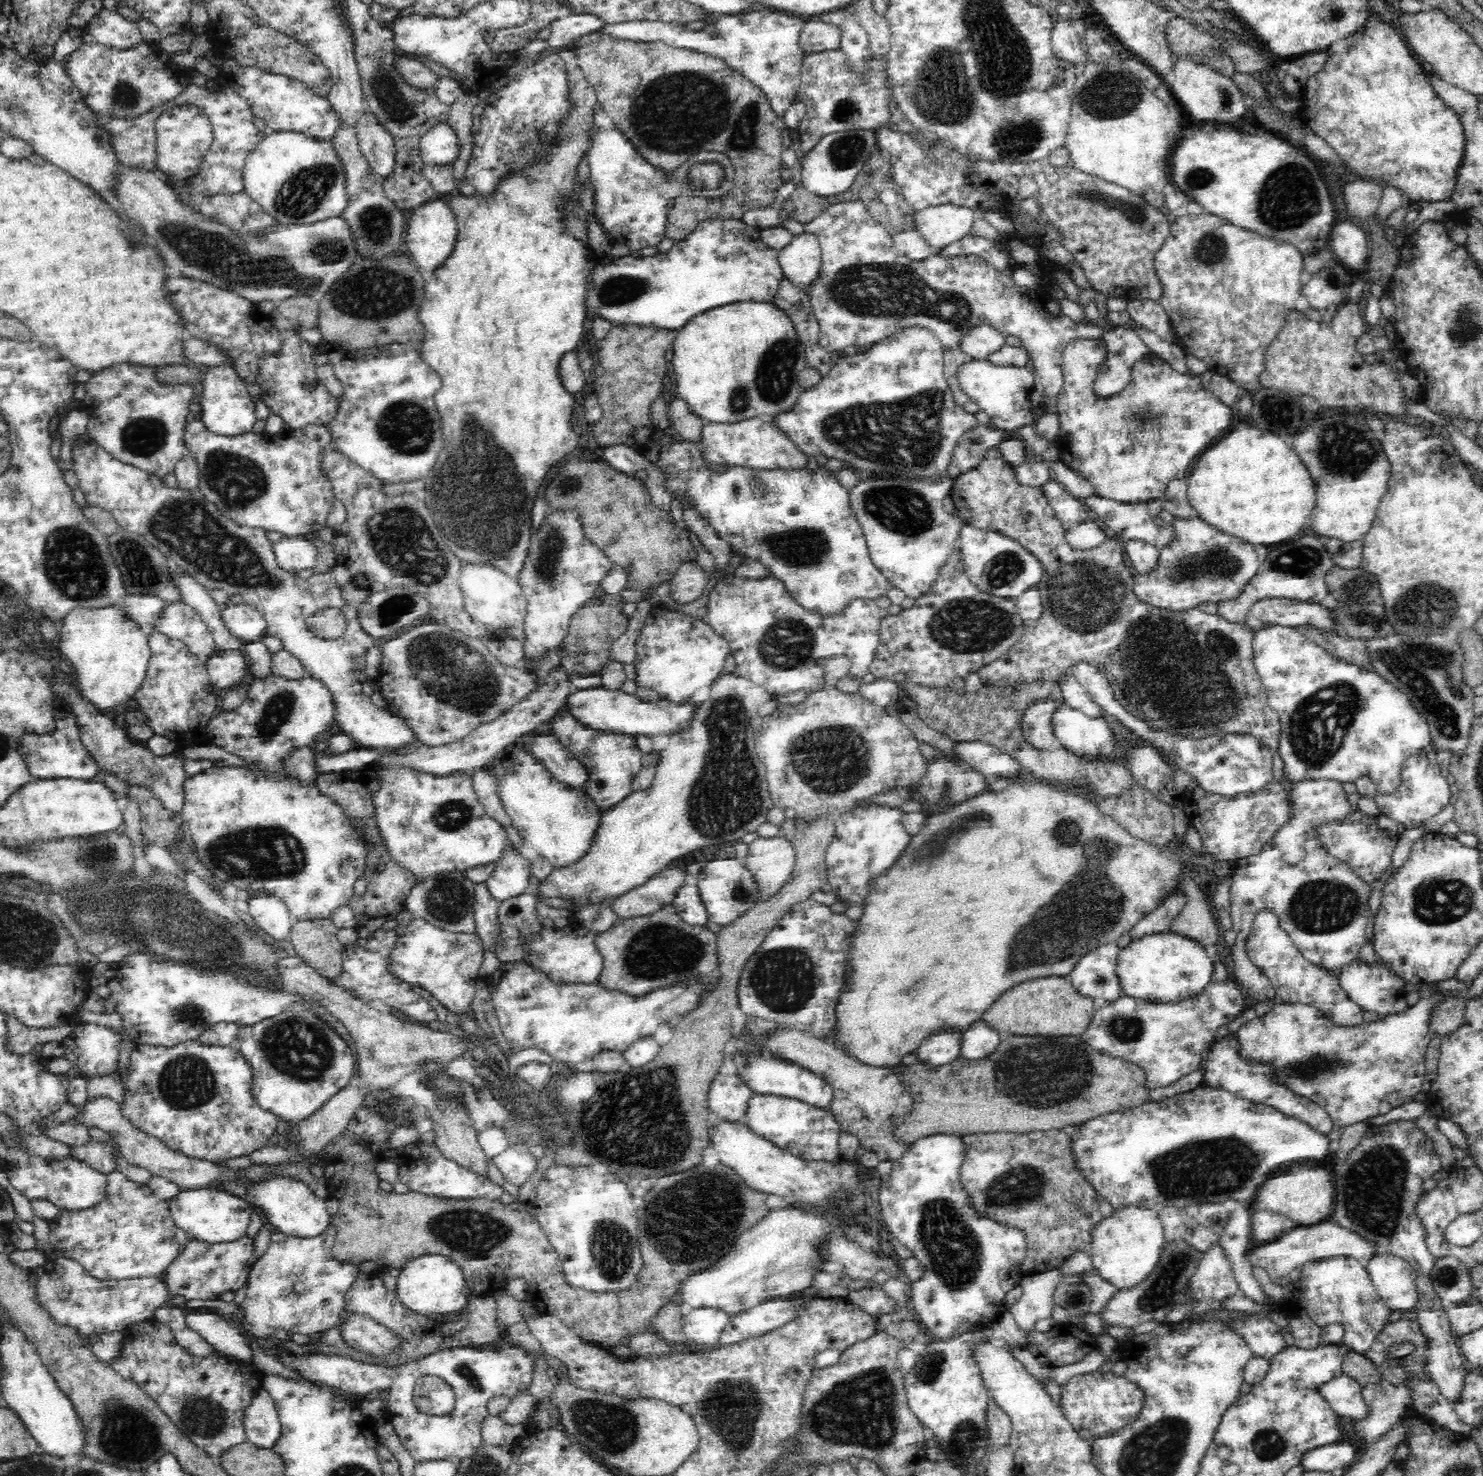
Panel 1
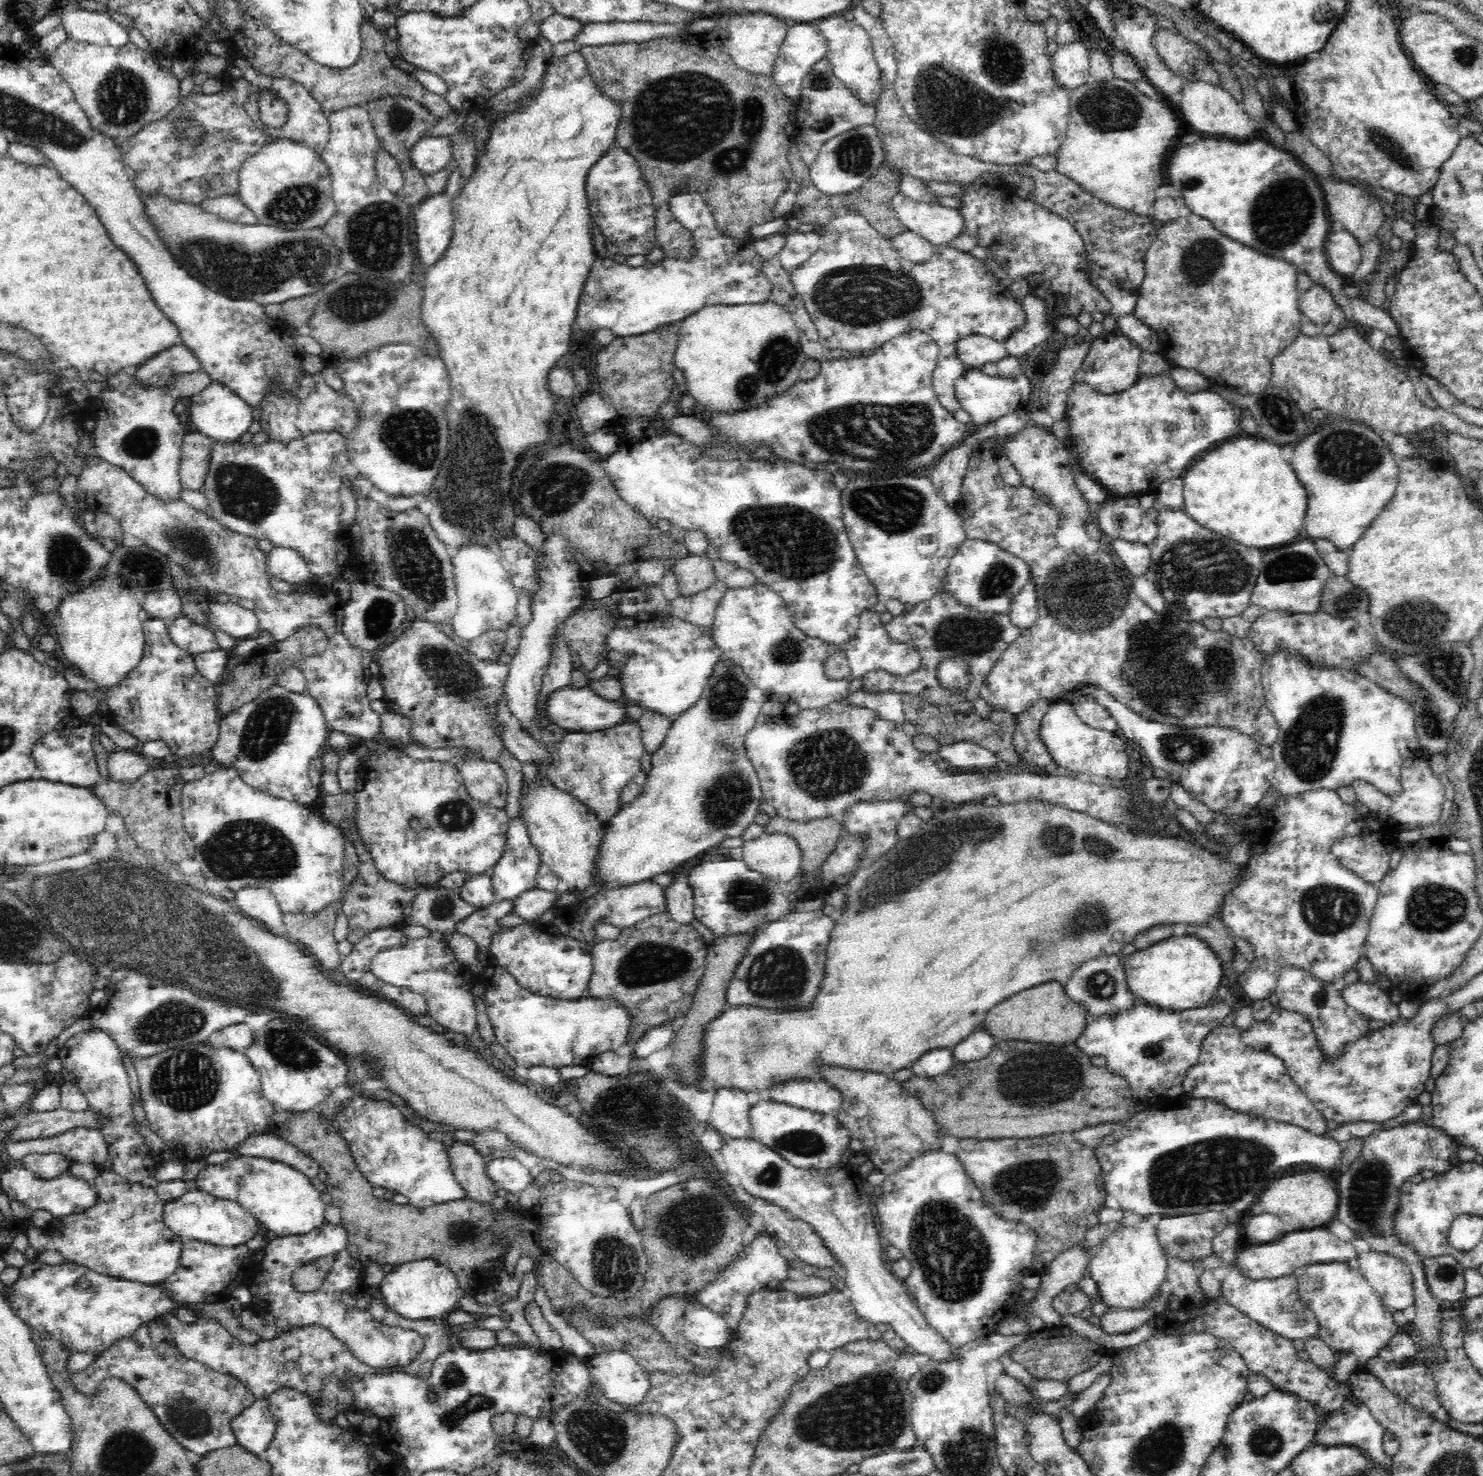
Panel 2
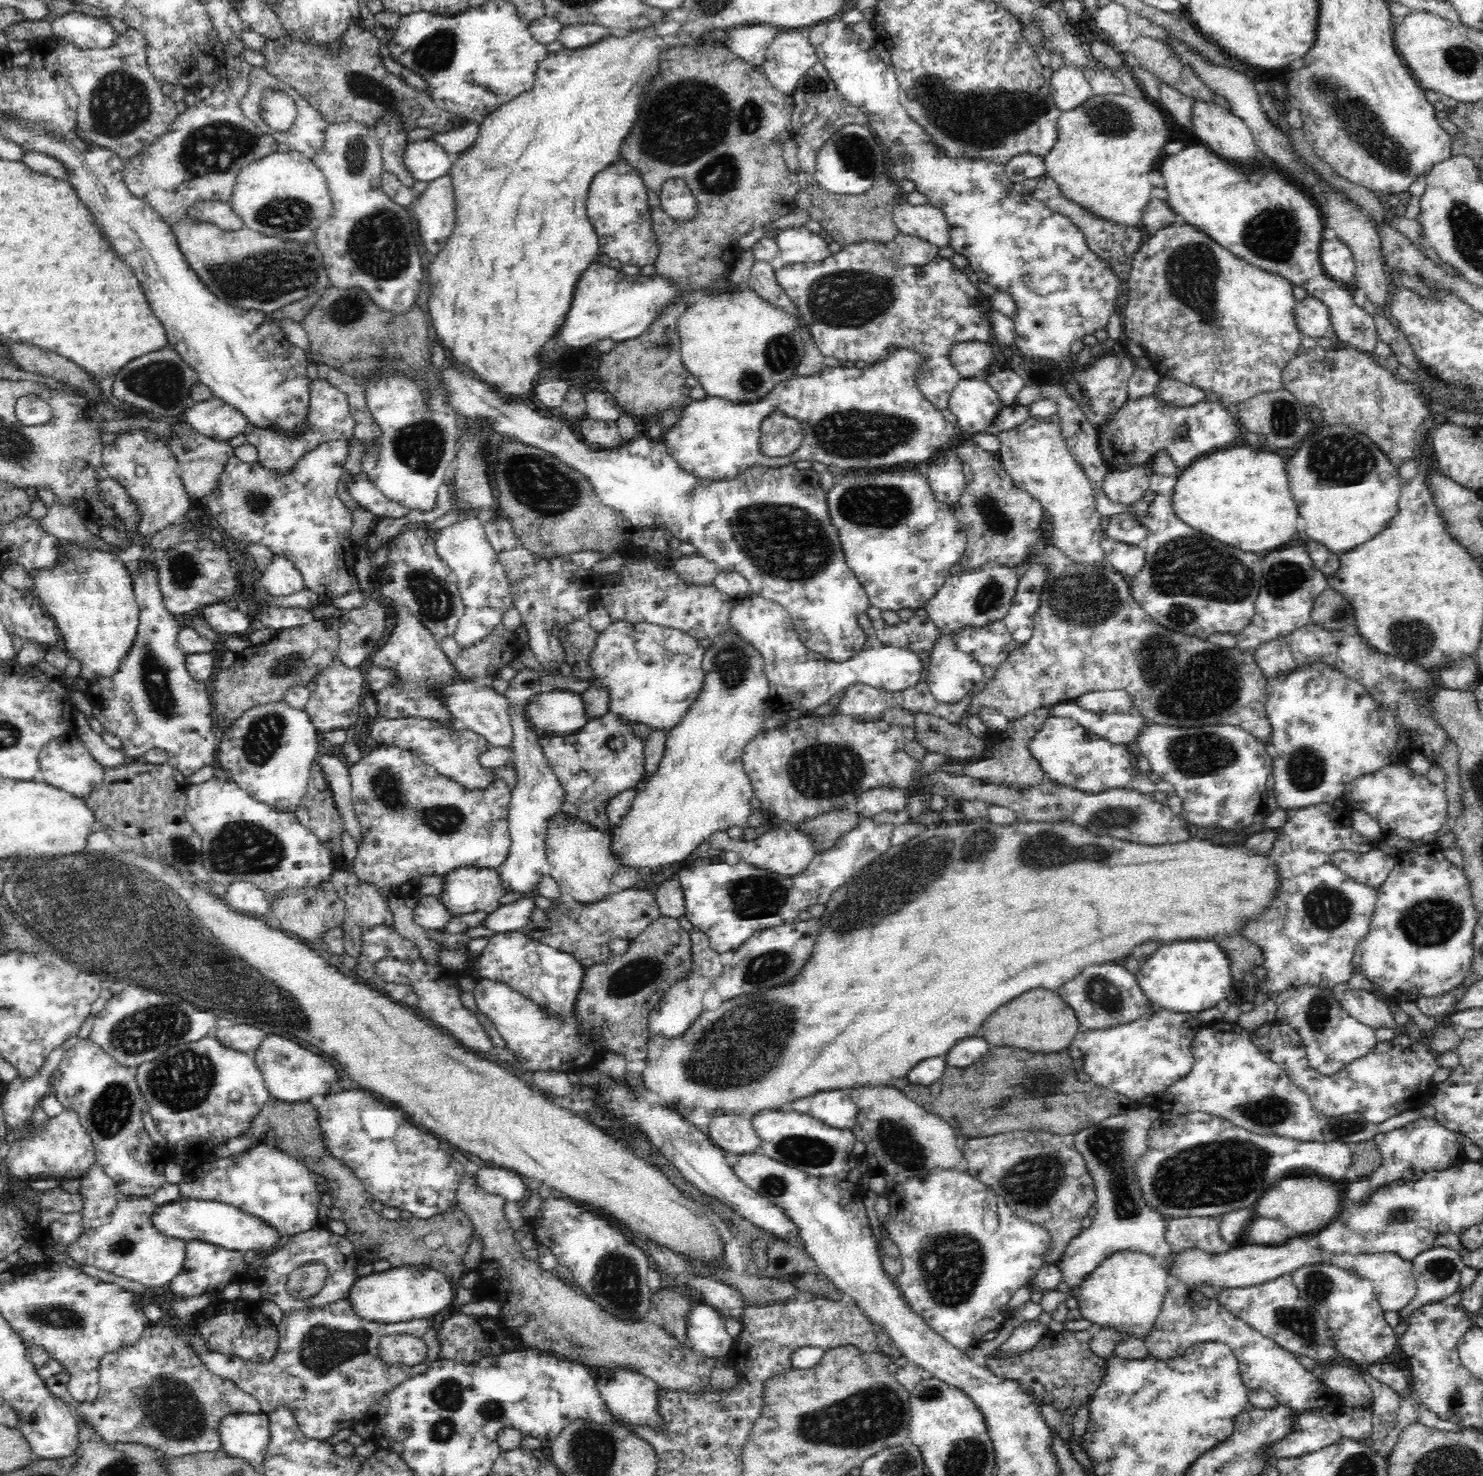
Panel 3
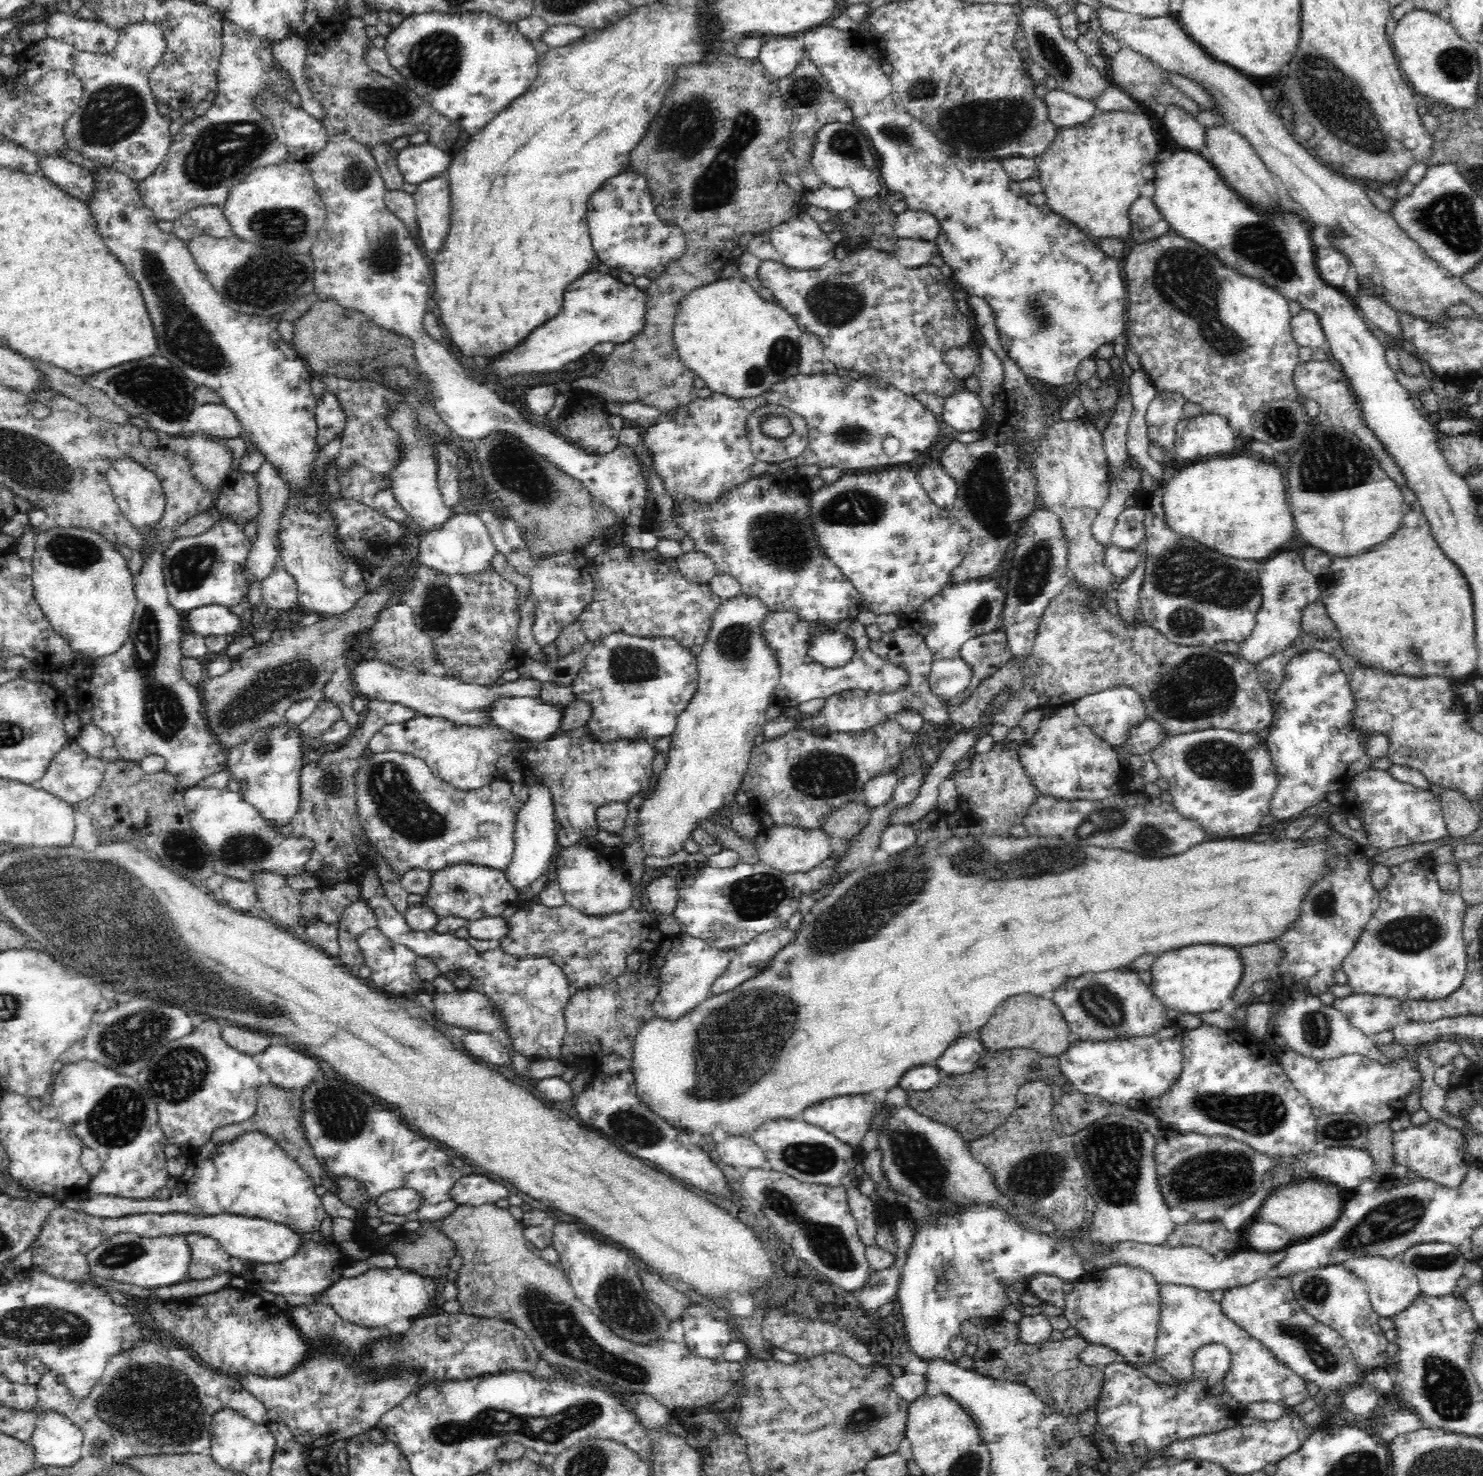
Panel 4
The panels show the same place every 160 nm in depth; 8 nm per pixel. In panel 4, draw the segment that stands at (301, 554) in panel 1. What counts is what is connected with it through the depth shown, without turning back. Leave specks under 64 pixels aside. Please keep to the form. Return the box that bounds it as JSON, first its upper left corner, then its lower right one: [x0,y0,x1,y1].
[260,564,299,612]

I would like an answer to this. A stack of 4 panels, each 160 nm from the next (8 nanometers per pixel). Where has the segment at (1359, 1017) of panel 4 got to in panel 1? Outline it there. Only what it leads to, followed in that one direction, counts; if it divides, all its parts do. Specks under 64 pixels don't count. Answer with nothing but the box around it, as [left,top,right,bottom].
[1337,957,1409,1017]

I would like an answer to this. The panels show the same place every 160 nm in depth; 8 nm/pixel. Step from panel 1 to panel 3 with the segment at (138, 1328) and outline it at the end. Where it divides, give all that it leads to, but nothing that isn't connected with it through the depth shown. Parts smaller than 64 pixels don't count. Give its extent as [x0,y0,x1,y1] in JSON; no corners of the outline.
[45,1326,261,1457]

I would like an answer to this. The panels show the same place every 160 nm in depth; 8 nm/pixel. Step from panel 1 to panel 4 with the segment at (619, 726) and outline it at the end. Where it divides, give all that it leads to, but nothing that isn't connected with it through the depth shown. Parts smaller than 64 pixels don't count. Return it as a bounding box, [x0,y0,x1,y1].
[492,696,566,742]

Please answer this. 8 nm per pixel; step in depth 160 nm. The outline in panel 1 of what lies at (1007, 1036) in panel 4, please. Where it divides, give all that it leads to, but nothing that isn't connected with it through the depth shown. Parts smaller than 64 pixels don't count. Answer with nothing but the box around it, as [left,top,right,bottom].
[982,975,1098,1036]

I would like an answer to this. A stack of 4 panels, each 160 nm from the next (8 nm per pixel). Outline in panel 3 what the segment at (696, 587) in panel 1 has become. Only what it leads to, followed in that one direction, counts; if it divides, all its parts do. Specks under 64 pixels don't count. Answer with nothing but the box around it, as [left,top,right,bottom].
[673,554,719,586]

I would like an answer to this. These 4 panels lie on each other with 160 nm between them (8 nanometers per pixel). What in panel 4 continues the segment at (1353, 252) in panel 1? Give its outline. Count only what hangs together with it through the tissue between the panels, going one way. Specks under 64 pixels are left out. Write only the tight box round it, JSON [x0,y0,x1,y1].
[1316,246,1350,288]

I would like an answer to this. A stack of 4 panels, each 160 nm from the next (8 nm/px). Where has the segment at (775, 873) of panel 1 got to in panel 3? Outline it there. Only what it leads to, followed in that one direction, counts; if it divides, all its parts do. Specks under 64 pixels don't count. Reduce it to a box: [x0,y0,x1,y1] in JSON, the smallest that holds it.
[708,824,814,876]

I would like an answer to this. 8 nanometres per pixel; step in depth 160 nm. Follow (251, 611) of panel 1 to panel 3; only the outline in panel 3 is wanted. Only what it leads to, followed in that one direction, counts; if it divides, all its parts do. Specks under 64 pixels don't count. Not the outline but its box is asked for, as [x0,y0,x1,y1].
[200,602,255,637]

